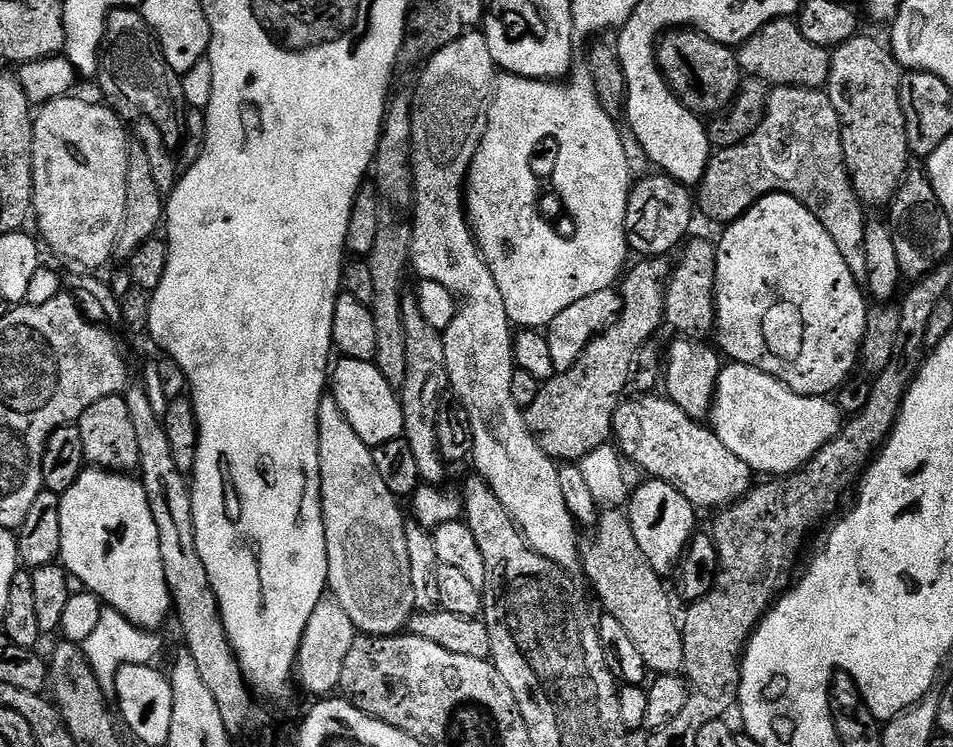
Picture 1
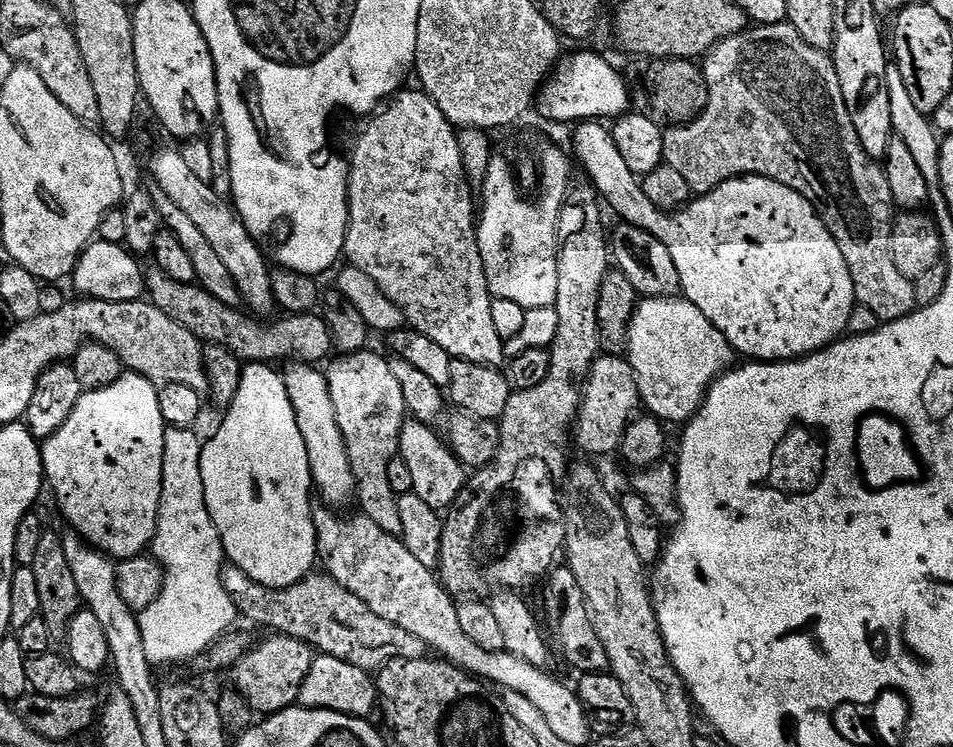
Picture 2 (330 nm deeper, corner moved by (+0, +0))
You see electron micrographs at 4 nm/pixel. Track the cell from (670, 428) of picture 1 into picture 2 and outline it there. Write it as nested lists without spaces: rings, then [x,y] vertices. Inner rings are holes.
[[[623,355],[596,357],[584,386],[580,410],[576,413],[574,444],[592,456],[608,456],[615,453],[624,439],[624,431],[637,415],[642,401],[632,368]]]

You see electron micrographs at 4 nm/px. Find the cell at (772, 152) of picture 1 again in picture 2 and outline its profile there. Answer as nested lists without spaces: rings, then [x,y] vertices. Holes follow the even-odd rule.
[[[787,22],[783,24],[762,24],[749,26],[744,31],[726,38],[721,44],[716,44],[707,56],[703,57],[702,67],[706,86],[708,87],[708,105],[706,110],[696,120],[689,124],[680,124],[676,128],[669,128],[664,134],[664,163],[674,166],[678,174],[690,186],[694,194],[715,192],[724,184],[731,184],[740,176],[765,176],[782,186],[790,186],[792,192],[802,194],[806,202],[814,206],[816,215],[830,230],[832,240],[838,242],[838,250],[842,250],[842,258],[846,258],[846,266],[850,269],[850,278],[854,278],[854,294],[856,303],[867,306],[878,314],[881,322],[906,318],[911,312],[917,311],[918,305],[914,298],[914,283],[908,280],[894,266],[894,254],[890,250],[890,237],[892,236],[892,221],[894,219],[894,205],[890,194],[890,182],[886,182],[886,174],[883,167],[877,161],[872,160],[862,150],[862,142],[858,142],[858,130],[854,130],[854,122],[850,122],[850,110],[846,110],[846,98],[842,98],[842,86],[838,86],[838,74],[832,65],[832,57],[827,52],[814,50],[810,42],[802,42],[798,30]]]

